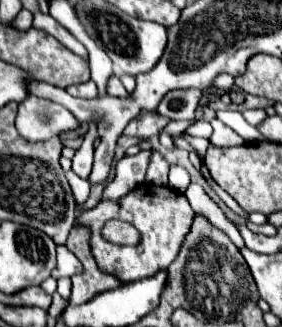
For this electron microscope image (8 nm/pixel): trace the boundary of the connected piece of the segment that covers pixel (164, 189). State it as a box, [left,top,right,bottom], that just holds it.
[77,184,194,282]

